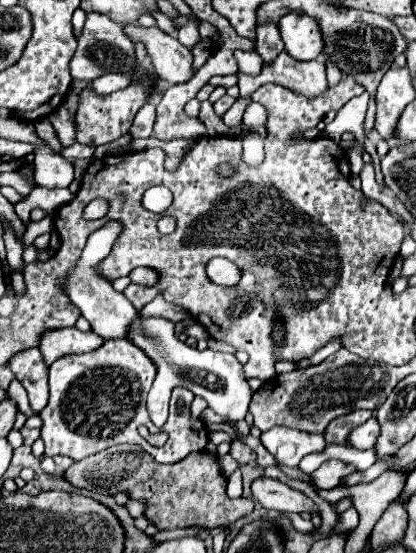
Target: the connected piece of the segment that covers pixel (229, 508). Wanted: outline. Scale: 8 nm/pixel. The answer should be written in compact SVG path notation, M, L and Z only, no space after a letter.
M120 444L94 456L88 456L80 462L74 462L62 472L62 478L74 488L90 490L96 494L116 496L118 492L126 492L132 500L144 500L144 514L148 522L154 524L158 530L192 526L212 530L236 522L238 518L250 514L254 508L254 502L250 498L242 496L230 500L226 496L228 480L220 470L218 456L206 450L192 452L190 456L186 456L186 460L180 460L178 464L158 464L140 446Z

